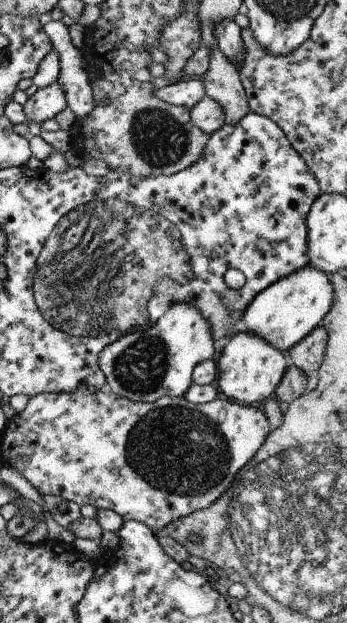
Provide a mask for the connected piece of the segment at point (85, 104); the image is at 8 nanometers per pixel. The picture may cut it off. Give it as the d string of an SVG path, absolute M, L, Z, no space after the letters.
M50 20L41 28L58 58L57 84L64 92L67 106L79 121L86 114L89 115L93 106L91 85L86 79L82 55L79 49L72 46L68 28L60 20Z

